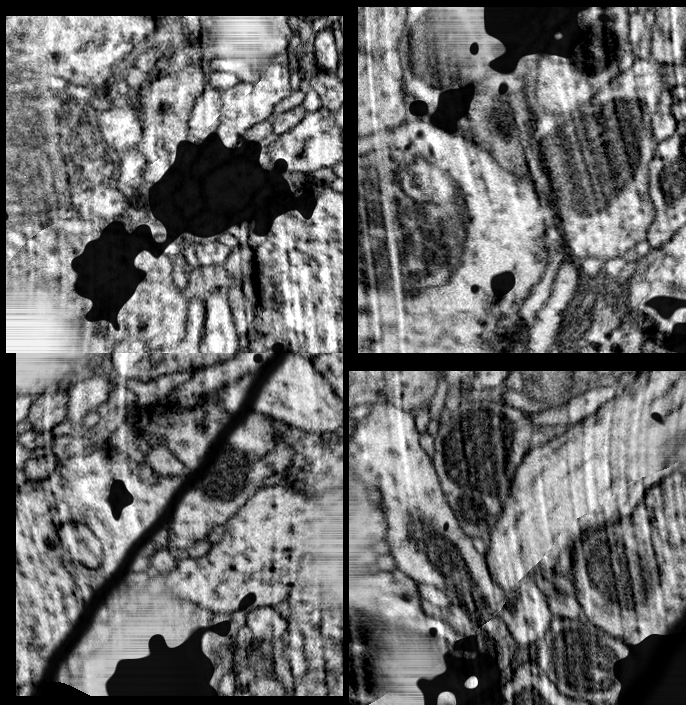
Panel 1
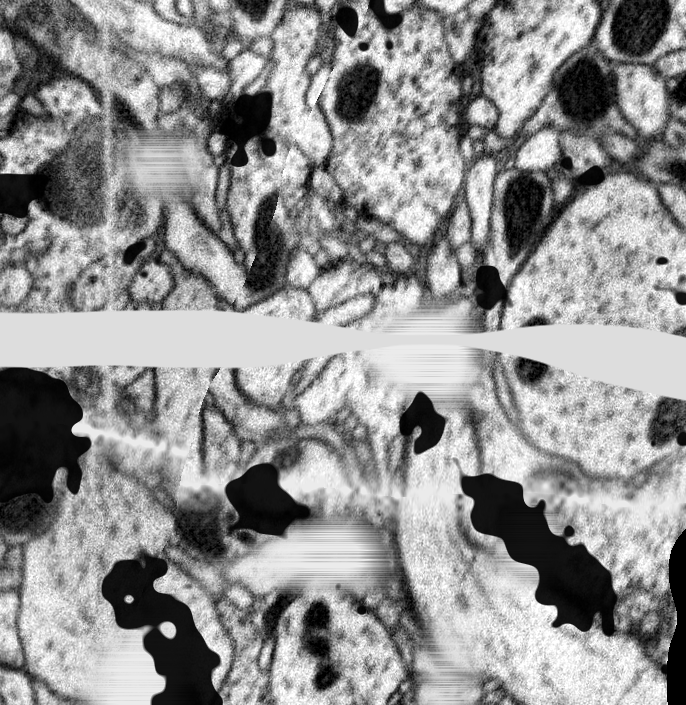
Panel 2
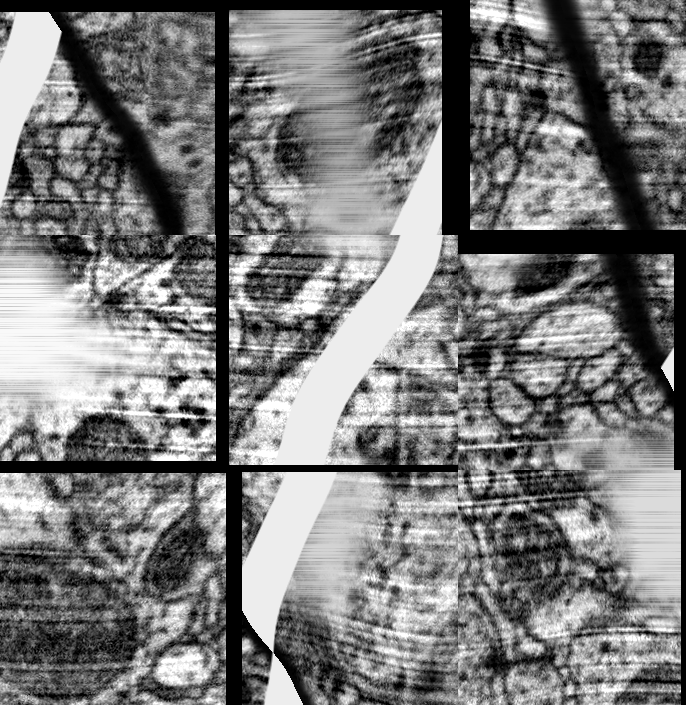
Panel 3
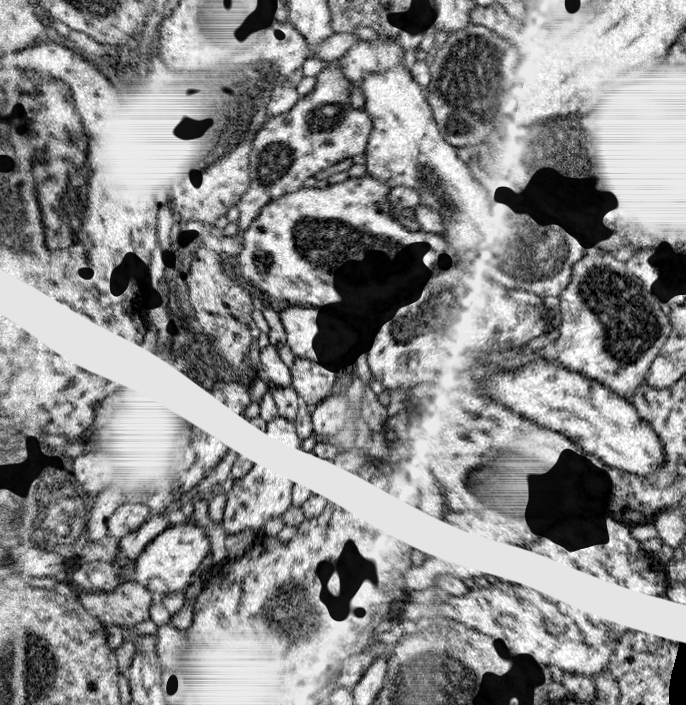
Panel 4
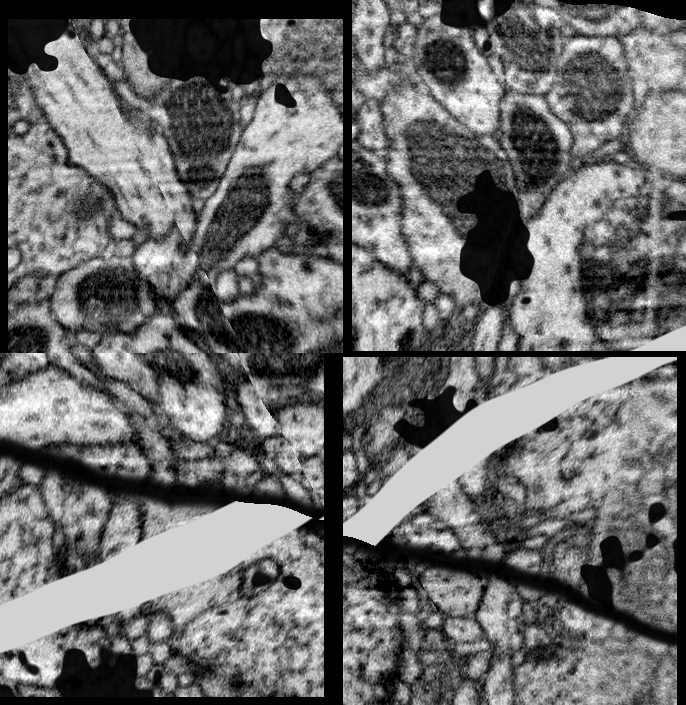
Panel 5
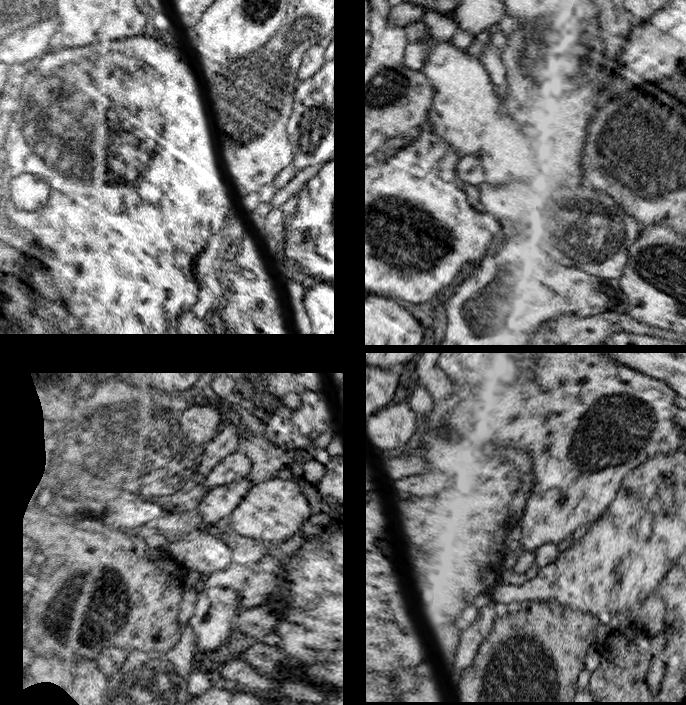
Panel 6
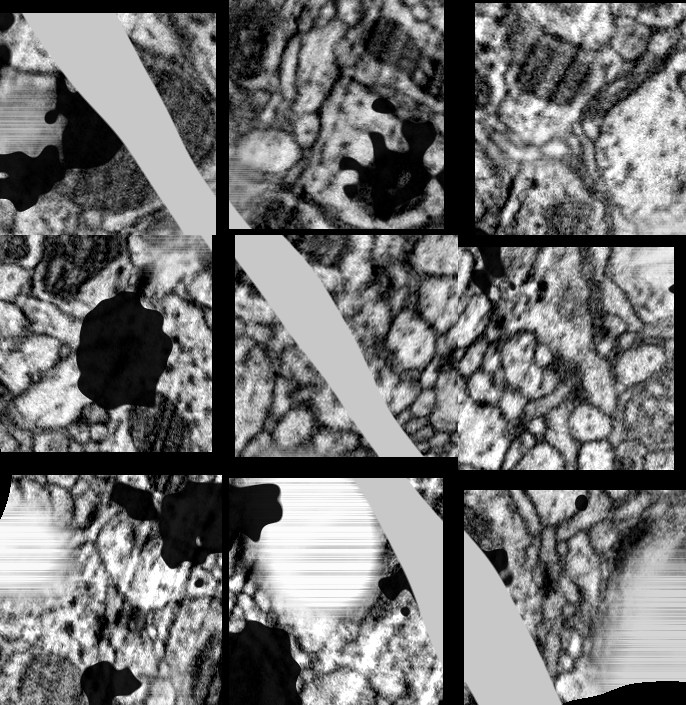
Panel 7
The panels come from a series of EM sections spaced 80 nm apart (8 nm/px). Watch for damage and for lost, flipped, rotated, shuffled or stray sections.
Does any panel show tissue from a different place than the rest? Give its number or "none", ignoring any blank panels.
2

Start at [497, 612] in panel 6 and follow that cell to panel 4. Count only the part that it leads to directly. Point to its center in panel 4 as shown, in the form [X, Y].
[367, 689]

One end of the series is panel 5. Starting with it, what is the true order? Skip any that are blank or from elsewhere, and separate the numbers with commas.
5, 1, 4, 6, 7, 3

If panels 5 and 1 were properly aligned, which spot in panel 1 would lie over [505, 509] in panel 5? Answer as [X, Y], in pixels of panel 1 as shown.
[147, 67]

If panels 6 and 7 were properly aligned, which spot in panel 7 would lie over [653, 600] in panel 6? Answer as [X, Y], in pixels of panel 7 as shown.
[116, 599]

